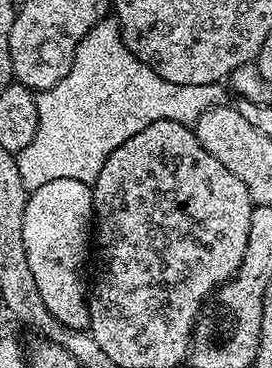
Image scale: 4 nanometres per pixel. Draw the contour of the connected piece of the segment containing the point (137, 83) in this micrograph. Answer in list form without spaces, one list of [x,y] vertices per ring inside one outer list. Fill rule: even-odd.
[[[103,18],[98,21],[79,46],[76,48],[75,60],[60,82],[56,82],[50,89],[37,93],[38,125],[36,136],[24,150],[16,154],[20,182],[24,182],[27,193],[35,192],[47,182],[56,182],[56,178],[76,178],[76,182],[93,185],[94,179],[100,174],[104,162],[108,162],[108,154],[116,150],[116,146],[124,146],[132,134],[140,134],[144,126],[161,120],[180,122],[193,126],[210,108],[220,108],[227,103],[227,89],[221,83],[205,84],[204,86],[180,86],[176,82],[168,82],[156,74],[140,58],[128,50],[122,41],[122,31],[118,29],[118,22],[113,18]]]

